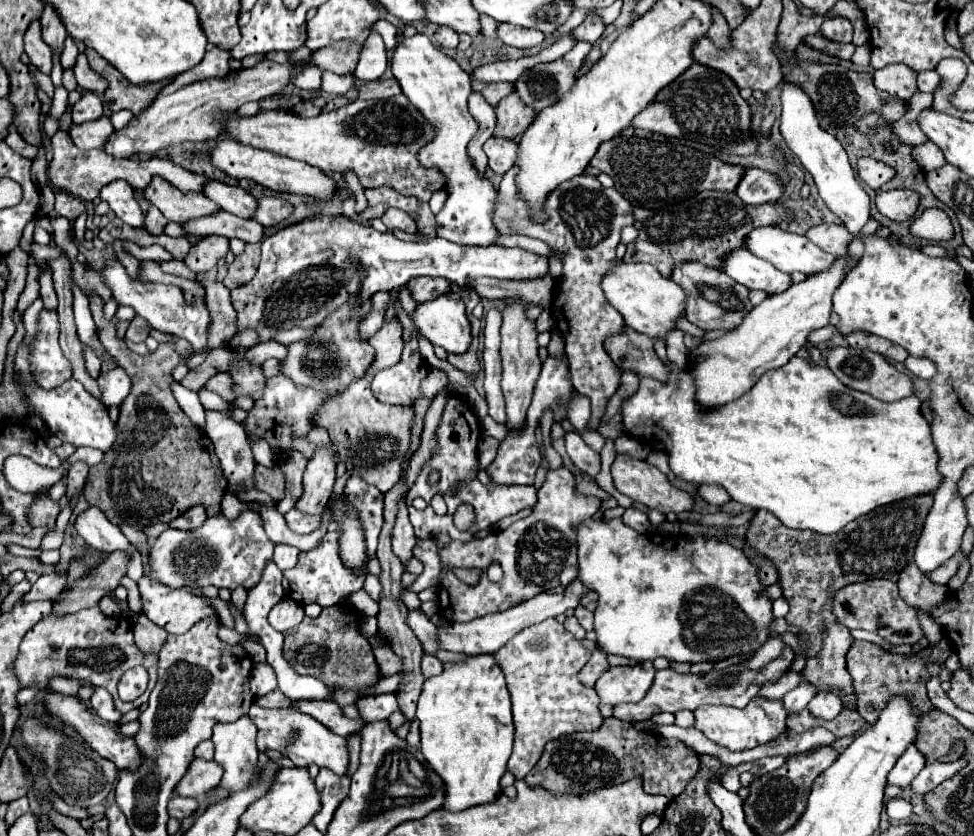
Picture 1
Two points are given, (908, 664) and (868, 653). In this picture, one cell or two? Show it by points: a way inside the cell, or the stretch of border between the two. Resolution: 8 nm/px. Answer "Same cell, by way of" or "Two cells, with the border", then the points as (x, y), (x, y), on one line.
Same cell, by way of (874, 664), (867, 653)

